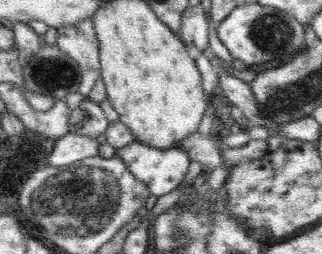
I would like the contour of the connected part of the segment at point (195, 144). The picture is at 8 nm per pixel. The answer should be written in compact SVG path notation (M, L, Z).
M196 131L173 147L185 149L189 153L191 160L200 162L207 172L224 163L222 147L218 143L215 144L210 135L203 136Z

